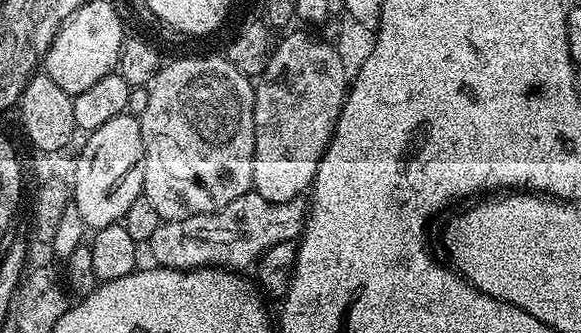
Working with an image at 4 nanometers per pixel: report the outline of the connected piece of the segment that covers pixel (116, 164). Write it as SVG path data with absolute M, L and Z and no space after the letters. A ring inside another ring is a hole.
M127 111L115 115L115 119L103 123L103 127L86 136L83 147L76 150L76 158L71 205L79 212L86 230L96 231L124 222L127 207L142 196L145 187L145 152L140 120Z

